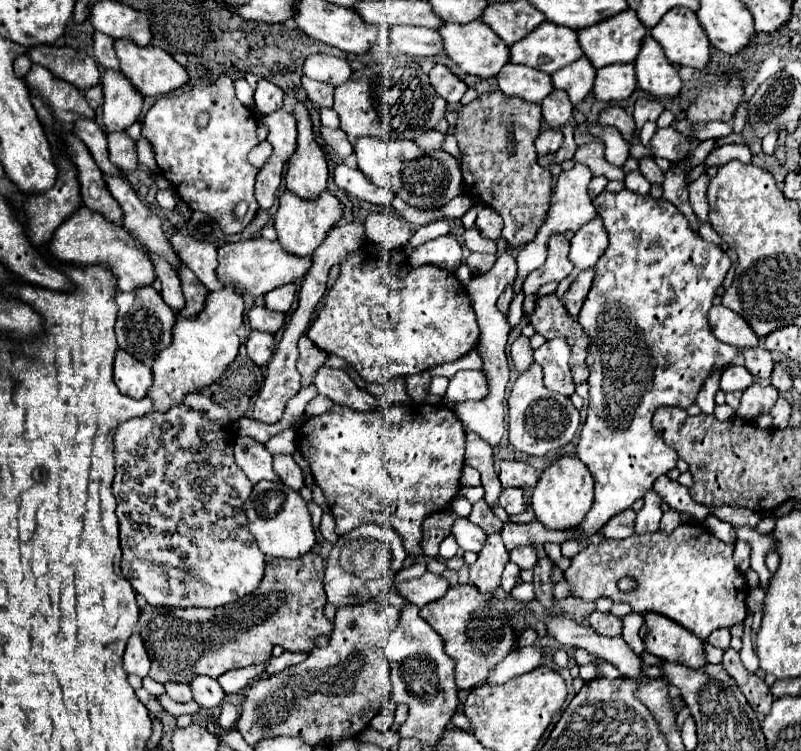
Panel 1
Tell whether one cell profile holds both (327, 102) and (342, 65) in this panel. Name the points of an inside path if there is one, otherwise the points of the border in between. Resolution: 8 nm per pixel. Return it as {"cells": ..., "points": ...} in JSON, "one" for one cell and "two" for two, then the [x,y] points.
{"cells":"two","points":[[304,75],[308,76],[309,78],[312,78],[313,80],[318,80],[319,82],[334,84],[336,87]]}

